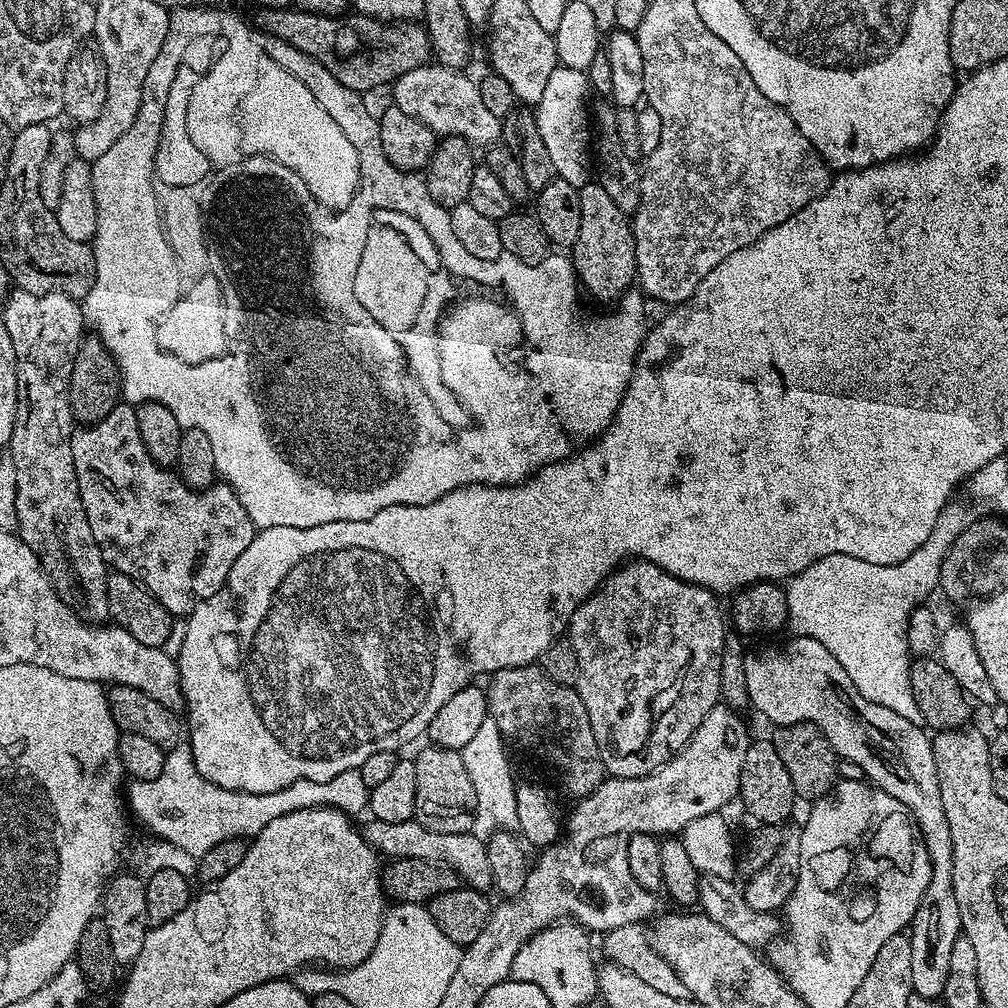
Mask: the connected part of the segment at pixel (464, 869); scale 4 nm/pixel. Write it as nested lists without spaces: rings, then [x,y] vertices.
[[[375,818],[369,821],[368,825],[363,825],[362,831],[364,839],[377,853],[388,858],[431,860],[437,864],[445,864],[446,867],[454,869],[473,888],[488,890],[488,887],[493,887],[493,864],[489,849],[478,837],[471,836],[471,831],[439,832],[433,828],[425,828],[416,818],[402,822],[382,822]]]

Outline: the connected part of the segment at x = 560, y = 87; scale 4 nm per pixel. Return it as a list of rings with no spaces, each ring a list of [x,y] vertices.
[[[557,66],[546,82],[542,98],[534,106],[534,127],[541,135],[542,142],[546,144],[557,177],[577,186],[583,186],[590,180],[590,128],[588,136],[588,128],[584,125],[584,99],[587,98],[588,92],[590,93],[589,78],[583,71]]]

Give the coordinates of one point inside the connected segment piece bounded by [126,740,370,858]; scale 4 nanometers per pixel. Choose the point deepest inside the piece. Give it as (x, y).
(181, 806)

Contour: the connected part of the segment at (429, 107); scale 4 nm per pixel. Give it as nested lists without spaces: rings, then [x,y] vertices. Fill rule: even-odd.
[[[439,62],[419,64],[396,77],[395,107],[416,115],[441,137],[463,136],[476,146],[495,145],[501,139],[501,117],[490,114],[490,109],[482,103],[479,83],[464,74],[461,69],[447,68]]]

